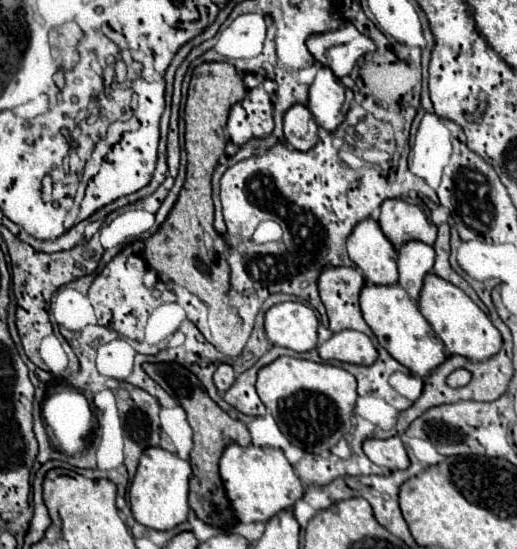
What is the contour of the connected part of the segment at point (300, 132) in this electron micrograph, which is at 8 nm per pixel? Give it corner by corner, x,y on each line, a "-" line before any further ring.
294,104
284,116
284,138
294,150
308,152
318,144
318,124
314,122
312,112
302,106

